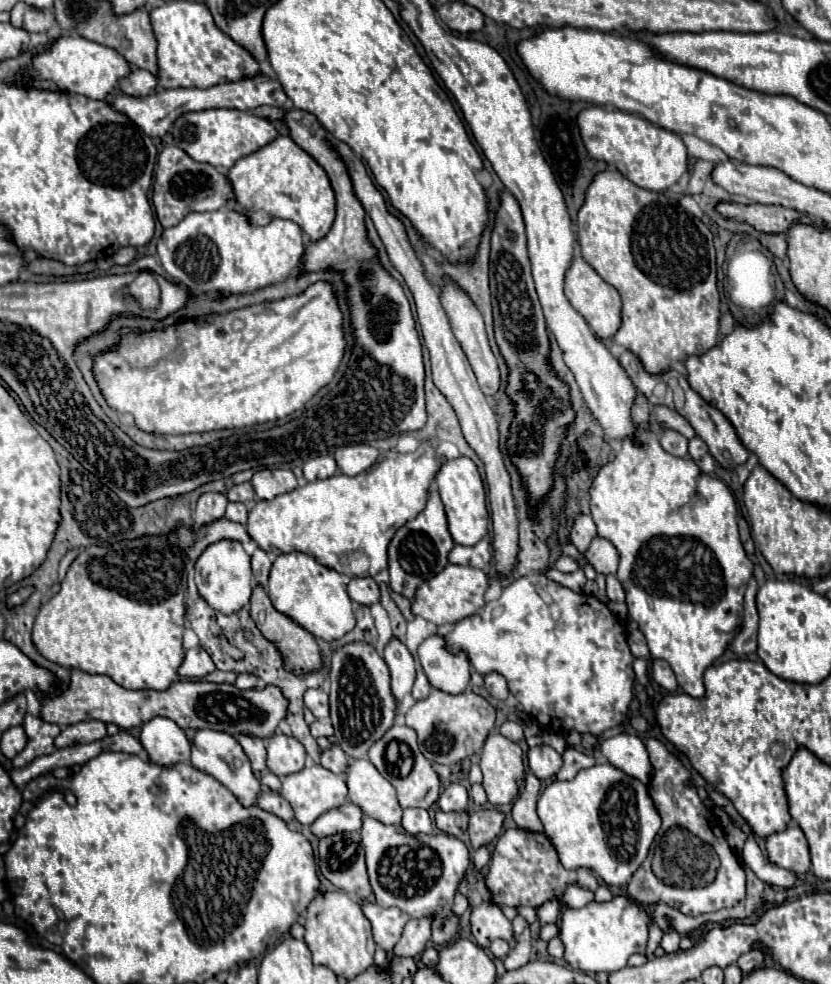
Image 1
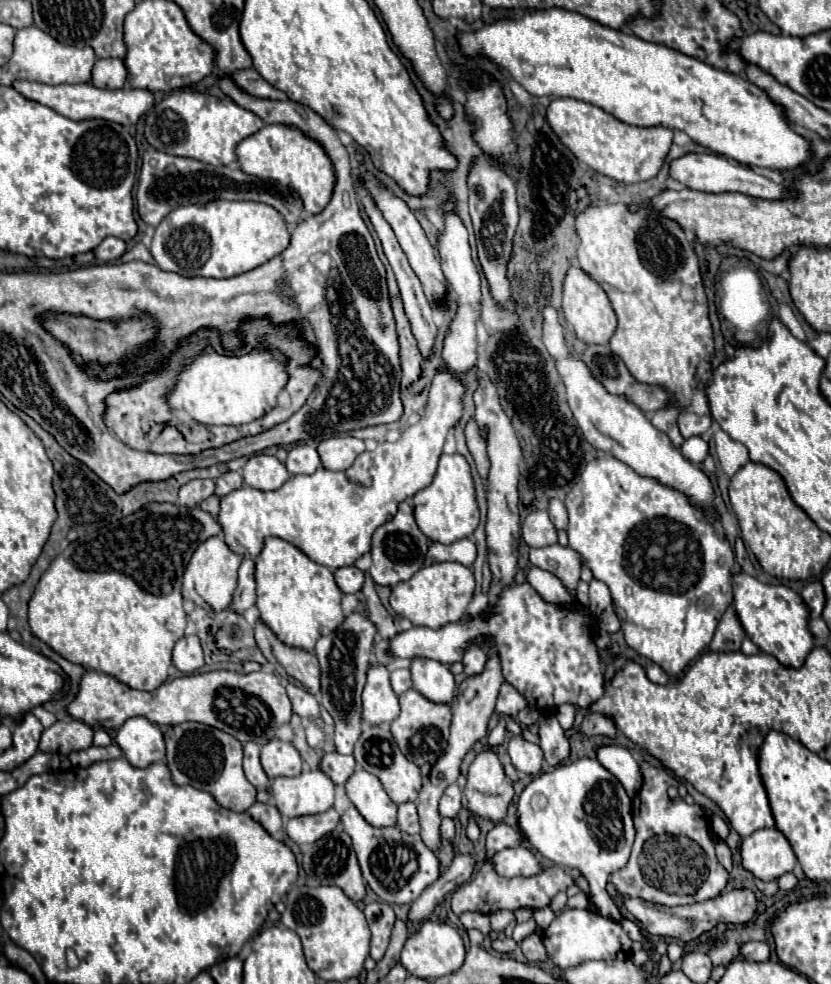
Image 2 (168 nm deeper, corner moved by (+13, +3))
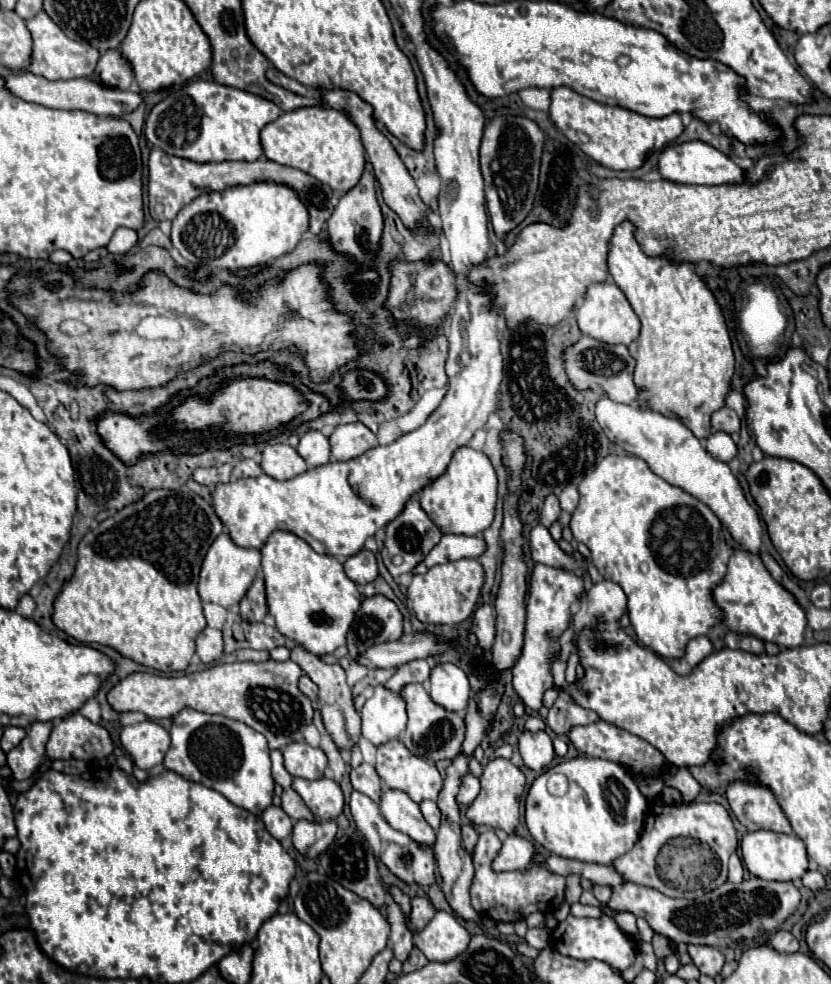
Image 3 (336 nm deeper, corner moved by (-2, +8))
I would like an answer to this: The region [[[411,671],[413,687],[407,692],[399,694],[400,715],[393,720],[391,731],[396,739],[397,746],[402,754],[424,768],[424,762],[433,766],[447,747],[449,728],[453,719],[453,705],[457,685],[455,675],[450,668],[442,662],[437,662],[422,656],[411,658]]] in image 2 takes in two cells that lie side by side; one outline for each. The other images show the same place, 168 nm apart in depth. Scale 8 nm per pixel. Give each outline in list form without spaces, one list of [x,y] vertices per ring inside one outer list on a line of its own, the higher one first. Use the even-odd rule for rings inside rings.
[[[417,655],[411,658],[409,670],[413,687],[425,698],[437,703],[454,702],[458,686],[448,665]]]
[[[415,687],[407,692],[399,694],[400,715],[393,720],[391,731],[392,737],[396,739],[397,746],[402,754],[424,768],[424,762],[433,766],[447,747],[449,739],[449,728],[453,719],[453,705],[451,703],[437,703],[425,698]]]

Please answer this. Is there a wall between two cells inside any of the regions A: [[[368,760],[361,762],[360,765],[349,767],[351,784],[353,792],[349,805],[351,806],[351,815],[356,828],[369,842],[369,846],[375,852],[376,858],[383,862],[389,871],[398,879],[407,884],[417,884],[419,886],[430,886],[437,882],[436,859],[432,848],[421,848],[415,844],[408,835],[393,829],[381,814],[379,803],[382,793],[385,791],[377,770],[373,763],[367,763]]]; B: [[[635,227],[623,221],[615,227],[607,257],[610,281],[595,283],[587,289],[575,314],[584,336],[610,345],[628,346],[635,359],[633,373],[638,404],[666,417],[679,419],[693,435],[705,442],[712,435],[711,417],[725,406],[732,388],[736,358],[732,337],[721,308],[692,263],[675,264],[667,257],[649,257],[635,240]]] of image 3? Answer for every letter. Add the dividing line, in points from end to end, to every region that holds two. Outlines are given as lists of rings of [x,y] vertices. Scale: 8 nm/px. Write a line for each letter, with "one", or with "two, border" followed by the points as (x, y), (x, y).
A: two, border (354, 790), (370, 796), (378, 804)
B: two, border (610, 281), (620, 289), (640, 322), (637, 338), (627, 345)

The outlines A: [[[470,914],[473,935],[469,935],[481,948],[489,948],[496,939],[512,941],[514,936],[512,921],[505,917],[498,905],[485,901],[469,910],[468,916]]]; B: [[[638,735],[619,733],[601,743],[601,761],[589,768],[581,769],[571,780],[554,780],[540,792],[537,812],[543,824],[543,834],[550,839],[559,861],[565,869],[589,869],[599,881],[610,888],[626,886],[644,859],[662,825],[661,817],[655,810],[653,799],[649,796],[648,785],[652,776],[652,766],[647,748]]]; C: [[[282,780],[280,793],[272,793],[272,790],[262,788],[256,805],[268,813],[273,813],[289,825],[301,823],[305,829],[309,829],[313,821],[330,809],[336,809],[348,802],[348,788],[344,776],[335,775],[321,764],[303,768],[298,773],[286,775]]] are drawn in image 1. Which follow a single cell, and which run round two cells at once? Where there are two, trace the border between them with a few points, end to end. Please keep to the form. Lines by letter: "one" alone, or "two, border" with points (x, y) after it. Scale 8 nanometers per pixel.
A: one
B: two, border (602, 760), (608, 761), (647, 786)
C: two, border (279, 794), (292, 808), (295, 822)

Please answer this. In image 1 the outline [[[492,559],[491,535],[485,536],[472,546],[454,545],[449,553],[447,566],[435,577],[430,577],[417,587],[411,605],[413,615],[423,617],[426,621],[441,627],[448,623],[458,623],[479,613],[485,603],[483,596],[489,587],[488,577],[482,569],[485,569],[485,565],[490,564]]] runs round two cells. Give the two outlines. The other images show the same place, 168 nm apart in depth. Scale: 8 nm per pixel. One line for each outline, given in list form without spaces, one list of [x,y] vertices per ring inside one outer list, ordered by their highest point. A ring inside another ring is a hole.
[[[488,535],[472,546],[454,545],[448,556],[448,564],[485,569],[492,559],[491,535]]]
[[[447,564],[435,577],[430,577],[417,587],[415,598],[412,600],[411,612],[437,627],[448,623],[458,623],[466,617],[479,613],[485,603],[483,596],[489,587],[488,577],[483,572],[482,569]]]

